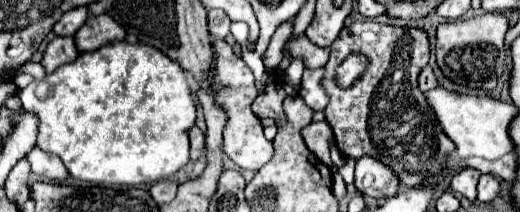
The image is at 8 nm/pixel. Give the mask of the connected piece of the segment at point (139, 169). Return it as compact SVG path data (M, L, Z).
M120 40L118 42L104 44L102 48L98 48L94 52L82 52L74 62L60 66L56 72L48 74L44 80L34 80L26 88L18 90L16 96L20 98L20 102L22 102L22 106L26 110L32 110L32 112L38 114L40 126L38 126L38 142L36 144L42 150L46 150L46 152L56 154L64 162L64 166L66 166L66 170L70 172L72 178L88 181L92 185L99 187L154 184L158 180L172 178L180 168L184 168L190 162L190 154L188 154L188 150L190 150L188 132L196 124L196 104L194 104L194 96L192 96L192 90L188 86L186 72L174 60L170 60L164 54L160 54L160 50L154 48L154 46L148 46L148 44L128 44L128 42L120 42Z

